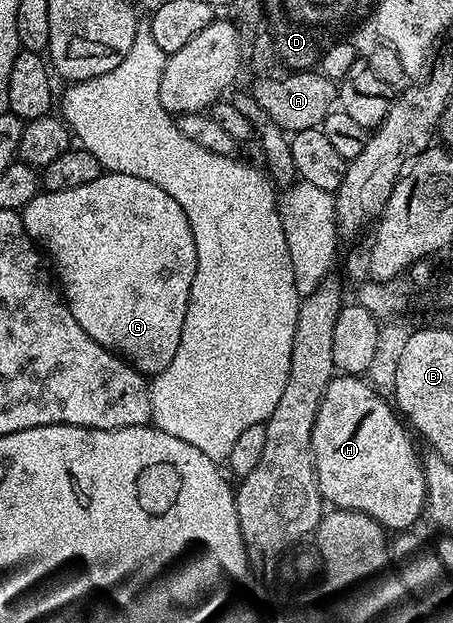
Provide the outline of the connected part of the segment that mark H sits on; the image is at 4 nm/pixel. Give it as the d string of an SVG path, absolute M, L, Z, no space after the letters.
M340 374L333 377L322 396L312 433L316 483L325 503L342 510L362 512L378 520L385 531L408 532L419 520L420 513L423 515L426 510L428 483L425 471L421 459L416 459L416 450L412 447L413 435L406 429L389 399L387 402L370 383L364 381L368 380L354 374Z

